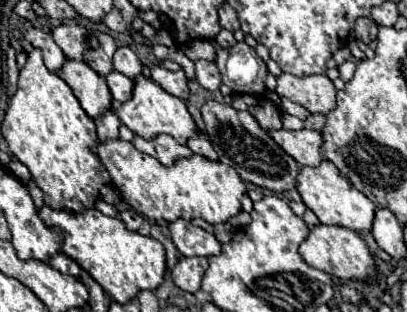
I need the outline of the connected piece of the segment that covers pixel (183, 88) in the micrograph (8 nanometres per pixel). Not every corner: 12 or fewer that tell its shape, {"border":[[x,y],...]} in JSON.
{"border":[[152,68],[152,78],[168,94],[188,100],[188,80],[182,72]]}

